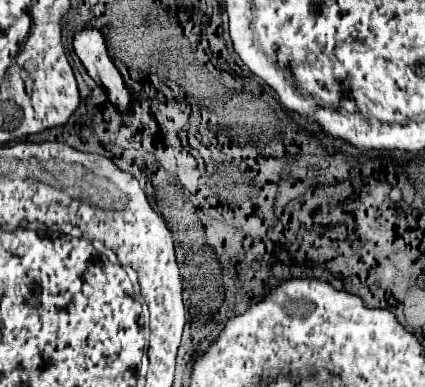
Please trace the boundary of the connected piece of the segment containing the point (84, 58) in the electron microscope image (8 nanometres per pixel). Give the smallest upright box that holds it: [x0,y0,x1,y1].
[75,27,131,111]

